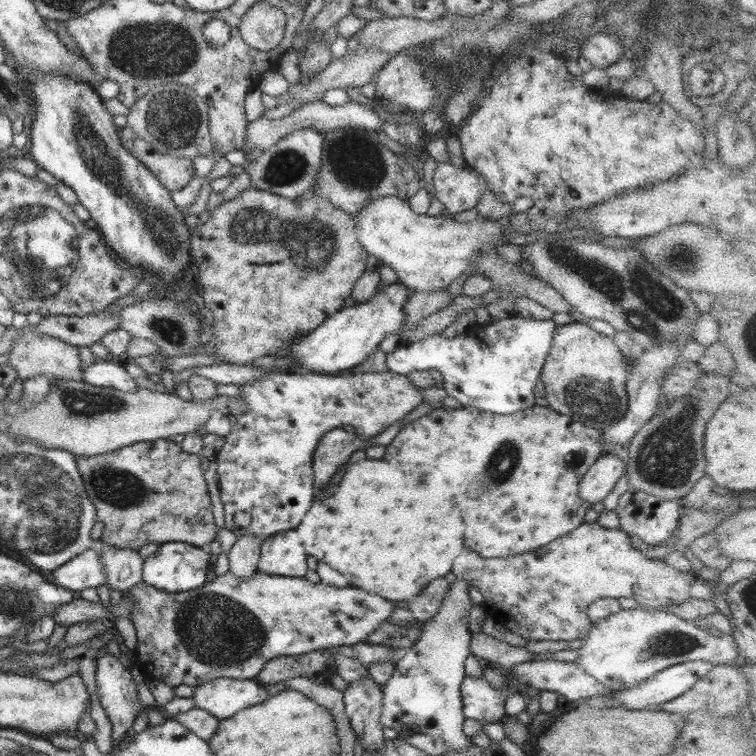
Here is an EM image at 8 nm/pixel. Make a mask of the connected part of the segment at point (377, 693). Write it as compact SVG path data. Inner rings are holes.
M366 675L348 683L343 690L343 701L351 728L358 739L358 745L369 753L384 746L386 739L382 732L380 713L383 709L383 691L379 684Z

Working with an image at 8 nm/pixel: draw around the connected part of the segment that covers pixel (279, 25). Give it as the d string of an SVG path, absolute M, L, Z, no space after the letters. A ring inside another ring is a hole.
M256 2L241 19L239 32L251 48L277 54L286 27L286 12L268 2Z

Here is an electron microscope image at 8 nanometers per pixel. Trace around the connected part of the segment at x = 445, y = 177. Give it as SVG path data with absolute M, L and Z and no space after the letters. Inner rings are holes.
M450 162L438 164L433 176L435 197L444 204L446 210L448 210L452 216L457 212L470 210L470 208L474 208L476 204L478 204L484 188L491 190L487 182L480 184L481 178L481 174L478 174L473 168L469 168L467 165L465 168L461 168L451 165Z

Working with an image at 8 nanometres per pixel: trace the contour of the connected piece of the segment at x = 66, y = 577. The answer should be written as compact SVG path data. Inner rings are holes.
M93 549L85 550L65 565L52 571L54 583L70 591L96 588L105 582L105 570L99 561L99 554Z

